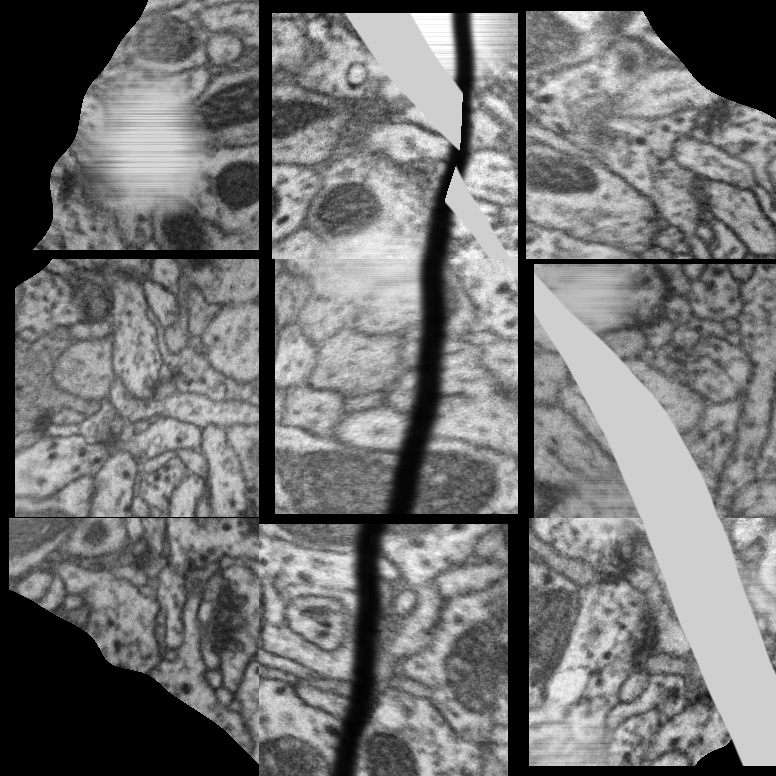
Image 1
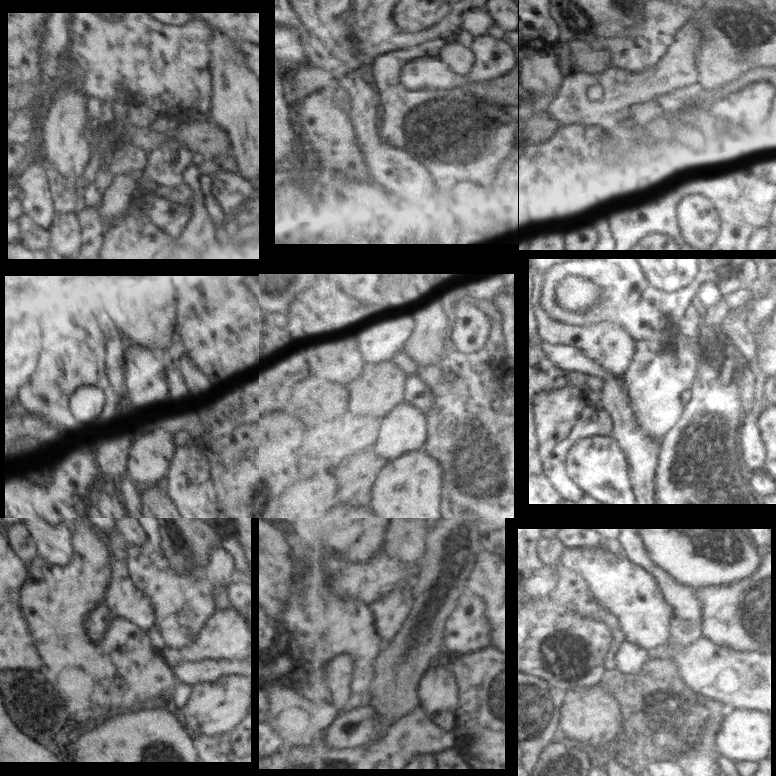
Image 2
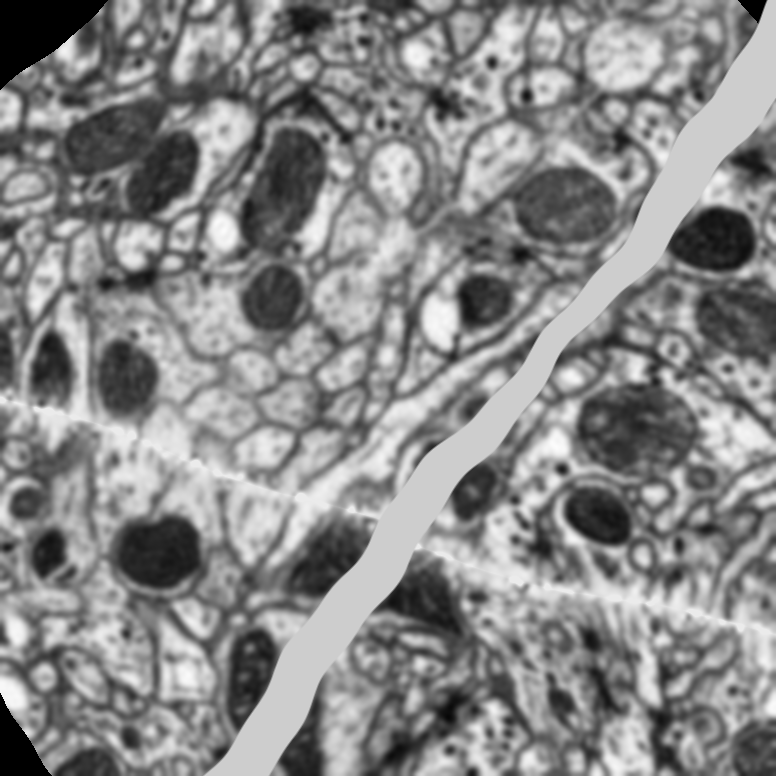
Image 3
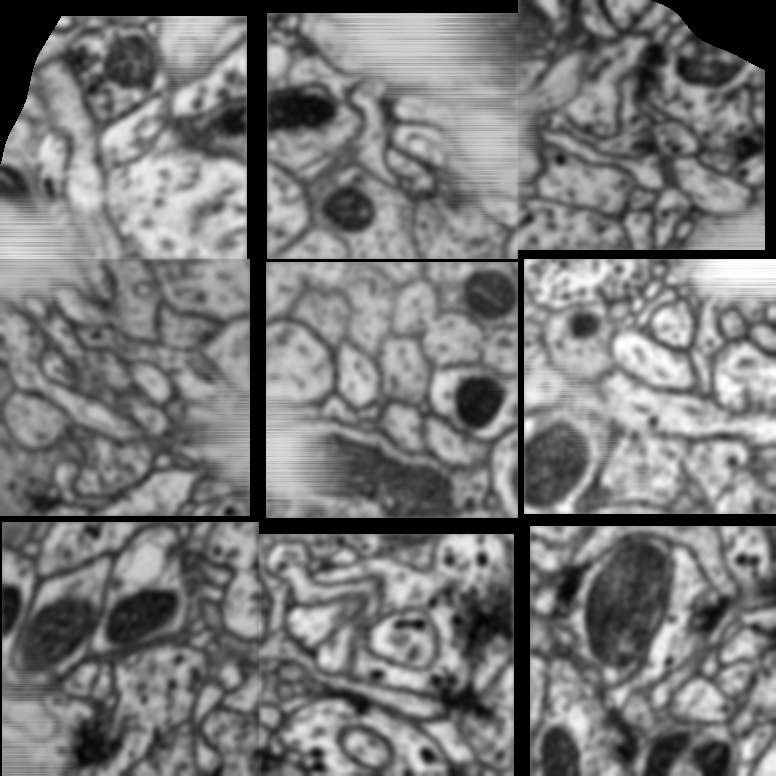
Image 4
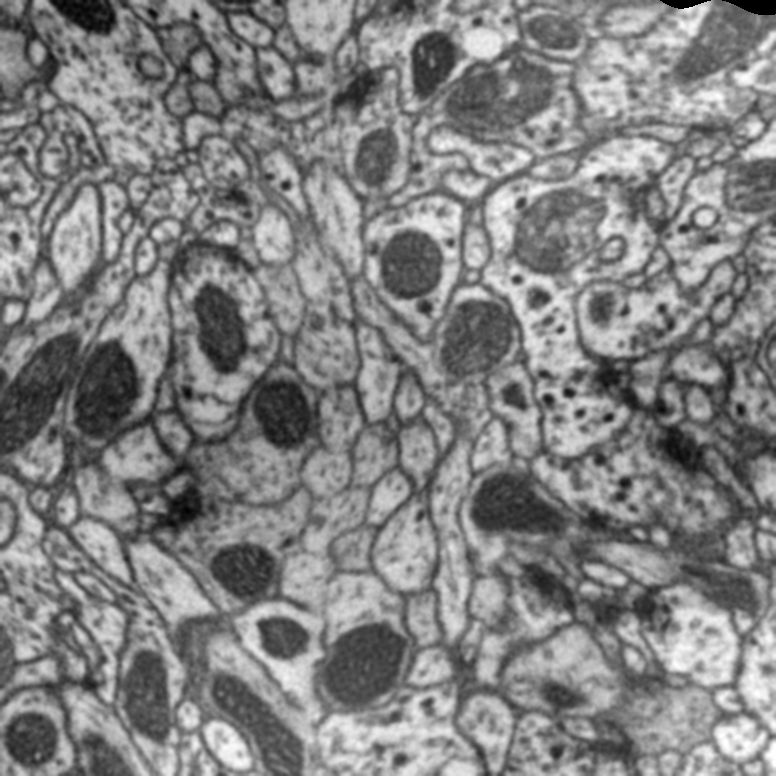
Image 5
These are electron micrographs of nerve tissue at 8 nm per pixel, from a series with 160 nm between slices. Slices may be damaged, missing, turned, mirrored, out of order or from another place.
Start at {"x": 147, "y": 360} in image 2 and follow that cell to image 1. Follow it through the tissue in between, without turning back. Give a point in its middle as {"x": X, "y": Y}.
{"x": 490, "y": 174}

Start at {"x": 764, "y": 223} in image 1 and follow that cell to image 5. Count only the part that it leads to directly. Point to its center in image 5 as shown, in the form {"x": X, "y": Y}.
{"x": 75, "y": 245}

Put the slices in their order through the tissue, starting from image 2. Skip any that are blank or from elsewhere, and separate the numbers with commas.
2, 4, 1, 5, 3

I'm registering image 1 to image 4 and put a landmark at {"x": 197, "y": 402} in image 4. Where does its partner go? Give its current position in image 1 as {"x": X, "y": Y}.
{"x": 187, "y": 376}

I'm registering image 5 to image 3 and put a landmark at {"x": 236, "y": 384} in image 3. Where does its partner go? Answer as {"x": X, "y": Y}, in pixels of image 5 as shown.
{"x": 326, "y": 503}

